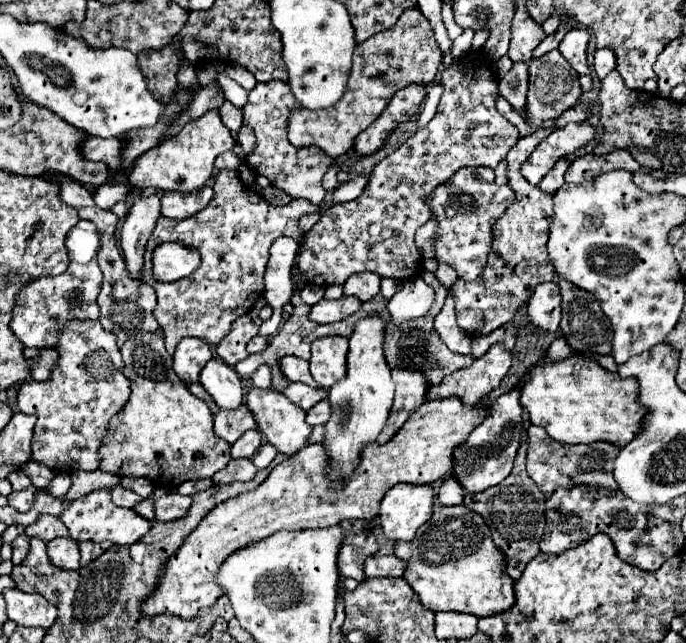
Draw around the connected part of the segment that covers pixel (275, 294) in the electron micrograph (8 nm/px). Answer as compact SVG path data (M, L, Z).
M291 237L277 239L275 245L271 245L271 259L264 276L263 296L268 305L272 306L273 314L271 319L263 321L259 335L271 337L279 329L279 323L283 319L283 306L286 302L290 302L291 293L293 293L291 271L293 271L297 251L299 251L299 243L293 241Z

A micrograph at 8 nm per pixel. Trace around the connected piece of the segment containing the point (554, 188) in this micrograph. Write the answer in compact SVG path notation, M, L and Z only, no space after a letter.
M561 157L555 165L553 165L553 169L543 177L543 181L539 183L539 189L543 191L543 193L547 193L547 195L555 195L563 185L565 185L565 171L567 171L567 167L569 167L571 163L569 163L569 159L567 157Z

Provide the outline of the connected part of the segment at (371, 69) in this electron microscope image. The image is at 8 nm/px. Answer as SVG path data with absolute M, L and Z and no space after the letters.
M417 7L403 11L391 29L371 35L355 47L355 67L343 99L331 109L307 111L295 109L289 115L289 141L295 147L315 145L329 157L341 157L353 149L355 137L365 131L387 109L391 97L407 85L431 85L441 65L441 49L435 41L429 21Z

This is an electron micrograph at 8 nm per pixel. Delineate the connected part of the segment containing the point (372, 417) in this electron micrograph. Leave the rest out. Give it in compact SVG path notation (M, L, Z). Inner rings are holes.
M369 315L359 319L351 337L349 337L349 351L347 351L347 375L343 381L335 383L329 391L331 401L331 419L325 423L325 447L331 457L329 475L333 481L341 481L351 475L355 461L363 445L377 439L381 433L393 403L395 385L391 381L391 369L383 357L383 333L385 333L385 317Z

